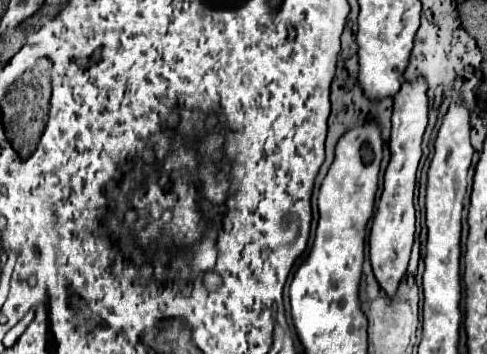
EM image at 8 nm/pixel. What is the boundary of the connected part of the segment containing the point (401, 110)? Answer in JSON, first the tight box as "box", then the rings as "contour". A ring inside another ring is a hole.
{"box":[370,80,428,296],"contour":[[[414,80],[404,82],[400,92],[394,96],[394,114],[392,114],[392,134],[390,134],[390,164],[384,176],[384,192],[378,204],[378,210],[372,220],[370,230],[370,260],[378,284],[392,296],[406,274],[410,260],[410,250],[414,242],[414,188],[416,188],[416,170],[422,156],[422,136],[428,124],[428,96],[426,82]]]}

